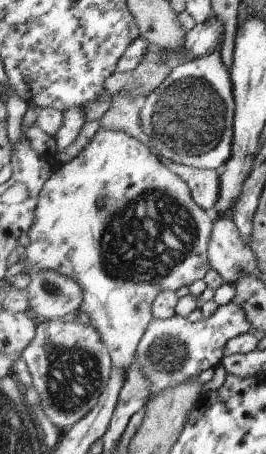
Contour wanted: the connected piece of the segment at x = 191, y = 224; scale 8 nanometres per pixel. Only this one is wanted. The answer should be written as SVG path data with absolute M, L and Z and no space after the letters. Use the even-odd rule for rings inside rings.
M102 127L99 130L95 140L69 164L58 168L54 176L47 182L46 188L43 190L39 207L37 208L37 220L35 226L31 228L30 239L32 244L28 247L27 272L31 277L35 272L43 272L43 270L57 270L63 276L69 276L73 280L77 280L85 290L85 302L81 306L82 312L86 313L95 328L101 332L105 344L109 346L109 352L114 361L114 366L123 366L125 371L133 366L138 356L139 346L143 342L151 324L155 320L154 305L155 300L167 290L176 292L182 286L189 287L195 280L204 279L209 271L207 264L207 246L210 246L211 228L213 228L213 218L207 214L203 208L199 208L193 198L187 184L172 172L169 163L152 149L147 146L139 138L135 138L133 134L125 132L125 130L113 130L113 128Z

